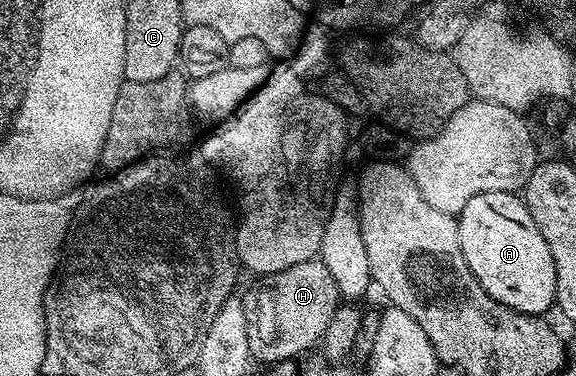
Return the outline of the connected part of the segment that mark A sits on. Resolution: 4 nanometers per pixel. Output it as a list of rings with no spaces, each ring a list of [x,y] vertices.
[[[512,191],[500,193],[480,193],[464,205],[464,209],[456,216],[460,249],[464,253],[464,261],[468,261],[468,269],[480,281],[484,293],[500,305],[525,315],[545,316],[549,307],[556,303],[556,261],[552,261],[552,249],[548,249],[548,241],[544,241],[544,233],[532,221],[532,213],[528,213],[528,205],[521,194]]]

